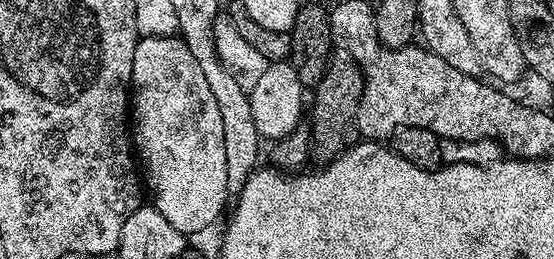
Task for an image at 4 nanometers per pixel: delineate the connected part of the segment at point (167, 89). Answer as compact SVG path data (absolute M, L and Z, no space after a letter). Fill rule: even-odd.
M148 35L140 38L137 49L133 49L131 87L133 88L133 147L141 160L141 167L145 172L145 183L149 188L150 198L151 195L155 198L151 198L153 206L179 233L186 237L199 235L206 227L211 227L218 221L219 214L226 209L227 202L229 202L227 178L225 177L225 137L221 126L221 109L217 109L217 100L215 100L209 85L205 82L205 73L201 73L201 65L197 65L193 53L189 53L189 45L185 45L182 38L175 35Z

